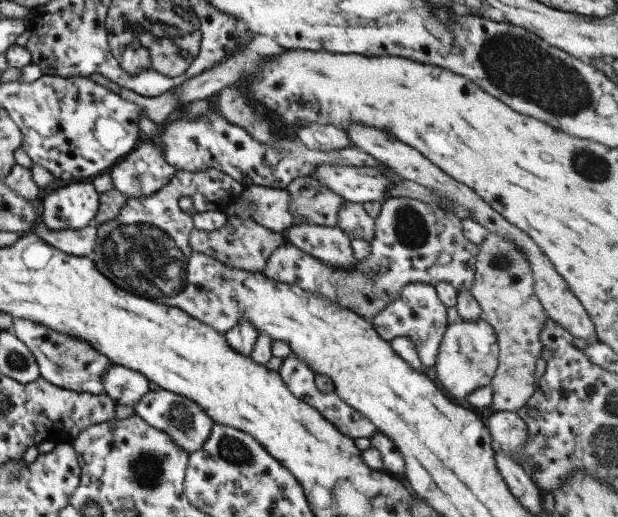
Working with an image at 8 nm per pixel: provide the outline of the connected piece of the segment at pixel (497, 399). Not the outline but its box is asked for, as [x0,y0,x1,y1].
[468,232,547,411]

